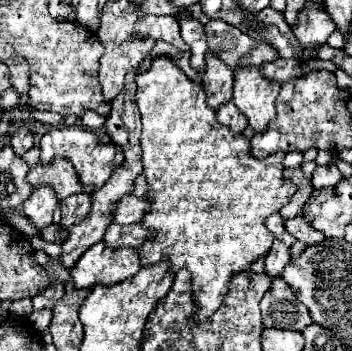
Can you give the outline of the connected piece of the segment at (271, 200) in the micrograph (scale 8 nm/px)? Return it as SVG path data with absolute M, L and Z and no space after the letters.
M155 56L151 68L137 74L135 82L137 106L143 116L143 174L151 194L151 212L141 224L157 230L157 236L139 248L141 264L171 260L173 272L187 268L193 274L193 300L199 306L195 322L205 322L221 306L231 276L249 270L255 260L269 254L275 236L267 230L265 220L291 200L297 186L283 176L285 152L263 160L253 158L249 140L217 122L217 112L207 106L203 86L189 80L169 56Z

